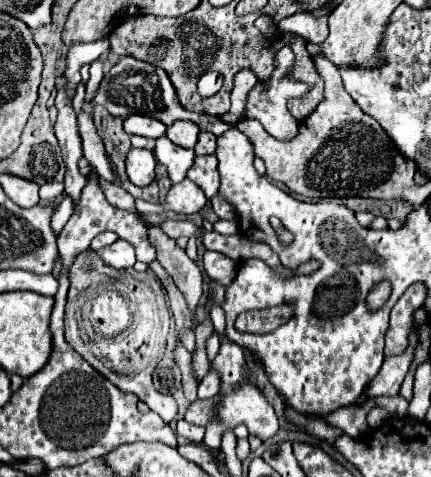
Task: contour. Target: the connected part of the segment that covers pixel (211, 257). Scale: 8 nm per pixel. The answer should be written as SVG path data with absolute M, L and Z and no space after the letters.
M207 250L203 254L203 268L209 274L209 278L213 278L215 282L219 282L223 286L229 286L235 278L237 262L229 260L229 256L221 256L221 252Z

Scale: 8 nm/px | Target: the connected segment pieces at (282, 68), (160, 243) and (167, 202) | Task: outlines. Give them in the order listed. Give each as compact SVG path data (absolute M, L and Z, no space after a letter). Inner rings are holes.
M287 42L283 48L277 50L275 54L275 68L273 68L273 74L267 82L257 82L253 86L253 90L249 92L247 96L247 108L245 108L245 118L251 118L251 120L257 120L261 122L261 126L271 132L275 138L281 138L281 140L291 140L297 136L297 128L299 128L299 122L289 114L287 110L287 100L291 96L303 96L307 92L307 88L303 84L297 84L297 82L289 82L285 76L289 72L289 66L293 64L293 52L291 52L291 44Z
M159 226L149 228L149 242L157 250L157 260L161 262L161 266L171 274L173 282L183 292L189 308L195 310L201 298L201 268L185 254L183 248L175 244L173 238L163 234Z
M185 178L179 184L173 184L163 202L151 204L145 200L137 200L135 206L141 214L159 214L159 212L175 212L175 214L195 214L205 206L207 198L203 190Z

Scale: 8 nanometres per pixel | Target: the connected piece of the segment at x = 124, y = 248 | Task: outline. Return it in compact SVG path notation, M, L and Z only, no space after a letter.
M117 240L111 246L97 250L97 256L101 256L101 260L113 268L131 268L135 264L133 246L127 240Z

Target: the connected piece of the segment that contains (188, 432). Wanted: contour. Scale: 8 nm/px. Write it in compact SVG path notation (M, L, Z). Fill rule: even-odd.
M180 419L177 422L177 434L191 442L200 443L204 438L205 427L190 424L184 419Z

